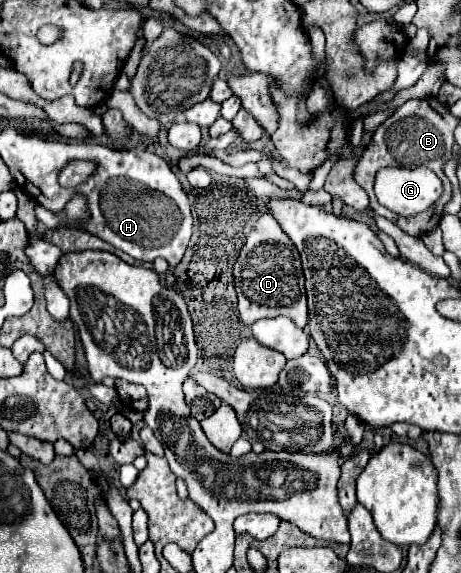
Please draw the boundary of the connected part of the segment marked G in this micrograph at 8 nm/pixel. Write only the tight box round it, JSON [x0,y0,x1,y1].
[375,167,441,217]

